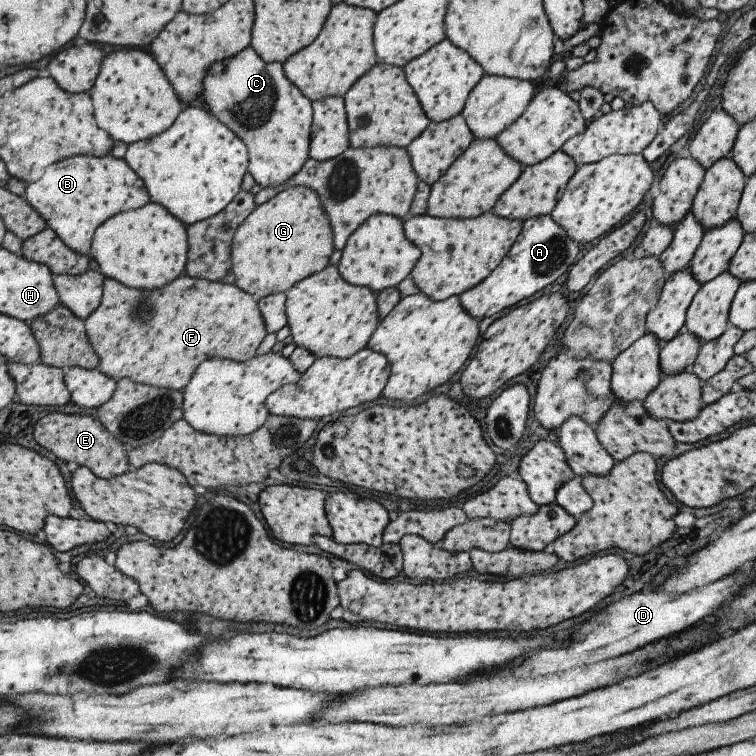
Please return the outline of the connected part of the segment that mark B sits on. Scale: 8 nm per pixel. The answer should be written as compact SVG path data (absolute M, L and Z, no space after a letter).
M111 154L100 158L78 155L65 158L62 162L55 162L44 170L40 180L30 183L25 192L28 204L40 213L47 222L48 228L56 231L67 248L84 255L89 255L95 230L103 222L122 211L139 209L150 202L144 181L136 174L136 171L132 170L125 159L116 158Z

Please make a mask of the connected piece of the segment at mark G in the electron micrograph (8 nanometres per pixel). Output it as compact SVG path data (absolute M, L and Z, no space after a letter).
M302 185L282 188L272 193L268 202L255 207L235 232L231 246L231 271L235 276L235 285L259 301L268 295L285 293L297 282L324 270L329 265L328 261L334 250L331 222L323 209L319 194Z

